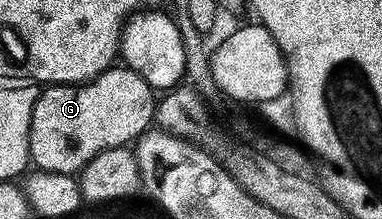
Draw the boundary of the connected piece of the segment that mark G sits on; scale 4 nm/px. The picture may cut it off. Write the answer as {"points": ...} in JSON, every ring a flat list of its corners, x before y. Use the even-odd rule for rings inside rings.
{"points":[[112,67,97,75,92,81,82,85,49,85,40,92,31,116,29,131,29,161,36,170,44,173,78,174,89,163,106,149,121,149,139,140,152,128,157,104,156,90,151,88,137,71,126,67]]}

